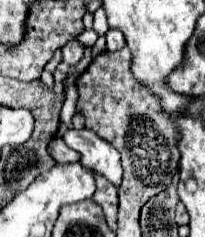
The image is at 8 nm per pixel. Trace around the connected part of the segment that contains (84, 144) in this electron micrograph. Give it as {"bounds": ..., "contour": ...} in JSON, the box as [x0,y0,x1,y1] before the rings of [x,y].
{"bounds":[63,130,123,188],"contour":[[[67,130],[63,136],[65,144],[81,154],[81,164],[95,172],[105,176],[115,188],[121,186],[123,170],[119,162],[119,152],[115,152],[113,146],[107,146],[97,134],[91,134],[91,130]]]}

